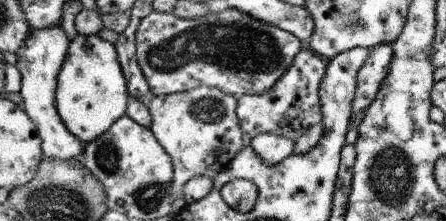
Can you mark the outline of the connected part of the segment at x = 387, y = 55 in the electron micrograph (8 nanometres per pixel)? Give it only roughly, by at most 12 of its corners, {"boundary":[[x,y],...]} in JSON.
{"boundary":[[391,44],[368,48],[351,116],[369,110],[390,72]]}

